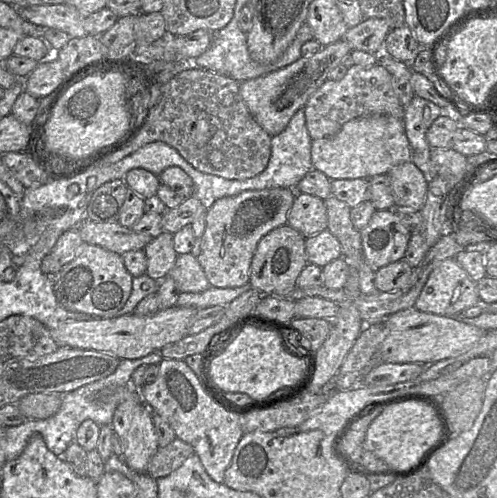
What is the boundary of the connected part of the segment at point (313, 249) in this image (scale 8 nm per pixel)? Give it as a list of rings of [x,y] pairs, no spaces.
[[[324,230],[305,240],[305,251],[308,263],[323,268],[329,262],[342,257],[342,247],[338,239]]]

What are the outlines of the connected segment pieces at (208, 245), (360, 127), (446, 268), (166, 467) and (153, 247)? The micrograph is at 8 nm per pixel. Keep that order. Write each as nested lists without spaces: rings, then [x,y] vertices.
[[[290,188],[248,190],[223,197],[207,210],[205,231],[197,257],[210,285],[237,288],[249,283],[250,266],[259,241],[270,231],[287,224],[296,191]]]
[[[373,115],[353,119],[335,135],[312,141],[313,168],[330,180],[369,179],[388,174],[395,166],[411,161],[411,146],[404,120],[390,115]]]
[[[455,258],[442,261],[429,275],[414,308],[453,316],[480,303],[476,282]]]
[[[175,438],[167,446],[158,448],[145,473],[155,480],[168,476],[193,454],[194,449],[190,444]]]
[[[163,231],[159,236],[153,238],[143,250],[147,261],[146,274],[156,281],[163,280],[177,257],[173,248],[173,234]]]

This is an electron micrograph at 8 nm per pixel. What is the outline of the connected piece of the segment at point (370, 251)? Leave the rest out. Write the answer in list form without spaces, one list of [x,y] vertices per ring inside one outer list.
[[[395,209],[376,210],[369,224],[360,232],[365,260],[374,271],[402,259],[412,235]]]

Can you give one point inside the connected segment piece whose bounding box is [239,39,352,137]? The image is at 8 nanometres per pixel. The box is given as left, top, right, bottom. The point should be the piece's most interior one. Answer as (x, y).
(272, 99)

